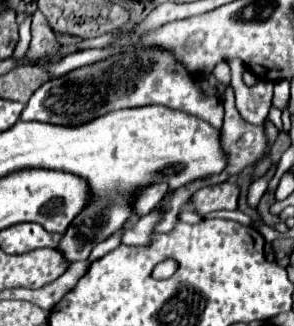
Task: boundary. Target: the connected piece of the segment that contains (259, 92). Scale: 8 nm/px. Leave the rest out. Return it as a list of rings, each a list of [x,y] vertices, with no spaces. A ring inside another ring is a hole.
[[[229,60],[231,66],[231,86],[235,86],[235,106],[239,114],[251,124],[261,124],[271,108],[273,98],[273,82],[257,82],[255,86],[247,86],[243,82],[243,72],[247,70],[241,60]]]

